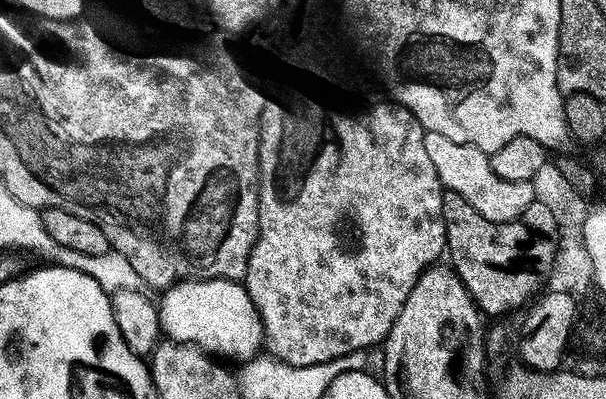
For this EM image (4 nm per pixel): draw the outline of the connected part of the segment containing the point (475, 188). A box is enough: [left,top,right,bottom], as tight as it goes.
[424,130,537,222]

